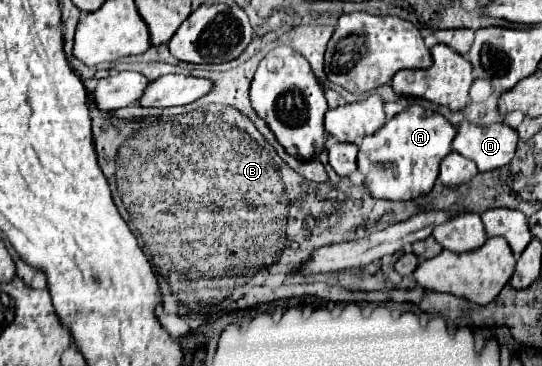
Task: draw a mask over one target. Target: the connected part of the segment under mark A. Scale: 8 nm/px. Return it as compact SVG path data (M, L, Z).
M418 104L408 106L400 114L392 116L378 132L364 136L358 152L358 170L364 174L364 184L374 198L386 200L412 200L420 194L428 194L438 178L440 160L452 150L452 140L456 136L456 128L438 112L430 112Z

